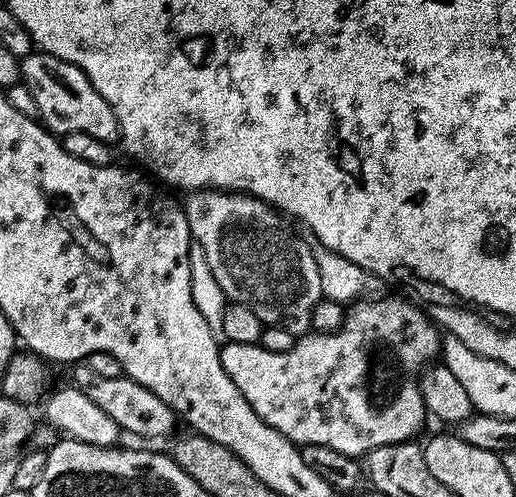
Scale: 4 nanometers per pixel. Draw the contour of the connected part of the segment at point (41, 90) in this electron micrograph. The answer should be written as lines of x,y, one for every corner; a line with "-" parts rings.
35,50
20,60
20,80
26,83
26,92
34,103
37,119
55,136
61,138
79,132
92,134
107,142
119,139
118,119
114,107
92,86
92,82
72,62
56,58
52,54

